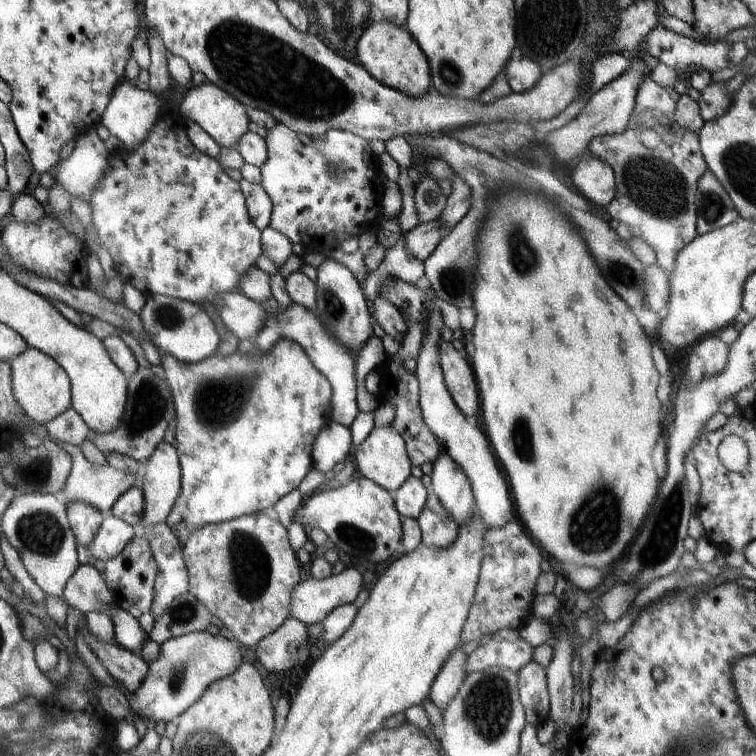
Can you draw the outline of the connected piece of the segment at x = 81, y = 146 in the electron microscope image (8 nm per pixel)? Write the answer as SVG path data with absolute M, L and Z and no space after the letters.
M91 129L75 139L75 147L67 160L60 164L56 183L60 183L72 196L78 196L89 203L96 181L109 161L108 148Z

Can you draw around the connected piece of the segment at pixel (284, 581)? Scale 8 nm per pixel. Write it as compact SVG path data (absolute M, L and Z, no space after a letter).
M258 512L231 521L202 525L190 533L181 549L189 576L189 591L224 622L241 646L255 651L263 638L272 635L290 617L291 594L302 582L302 566L280 521Z

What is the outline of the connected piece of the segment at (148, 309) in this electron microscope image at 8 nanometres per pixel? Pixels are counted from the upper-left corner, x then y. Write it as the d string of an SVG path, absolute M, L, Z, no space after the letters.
M147 295L139 313L150 342L175 356L180 362L192 364L217 353L221 338L212 318L195 302L175 299L166 295Z

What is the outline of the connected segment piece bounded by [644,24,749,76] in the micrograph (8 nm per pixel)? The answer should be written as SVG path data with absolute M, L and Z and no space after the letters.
M658 24L647 34L644 40L645 48L654 58L658 58L660 63L667 64L670 68L678 70L678 74L686 76L688 66L697 66L697 68L708 70L714 73L731 66L739 66L749 53L744 41L728 43L725 40L716 42L700 42L693 38L688 38L676 34L673 30L667 29Z

